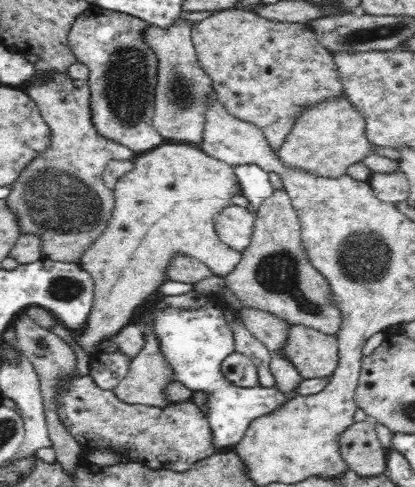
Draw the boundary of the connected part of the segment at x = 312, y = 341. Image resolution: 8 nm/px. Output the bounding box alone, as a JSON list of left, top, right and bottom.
[283,324,339,380]

